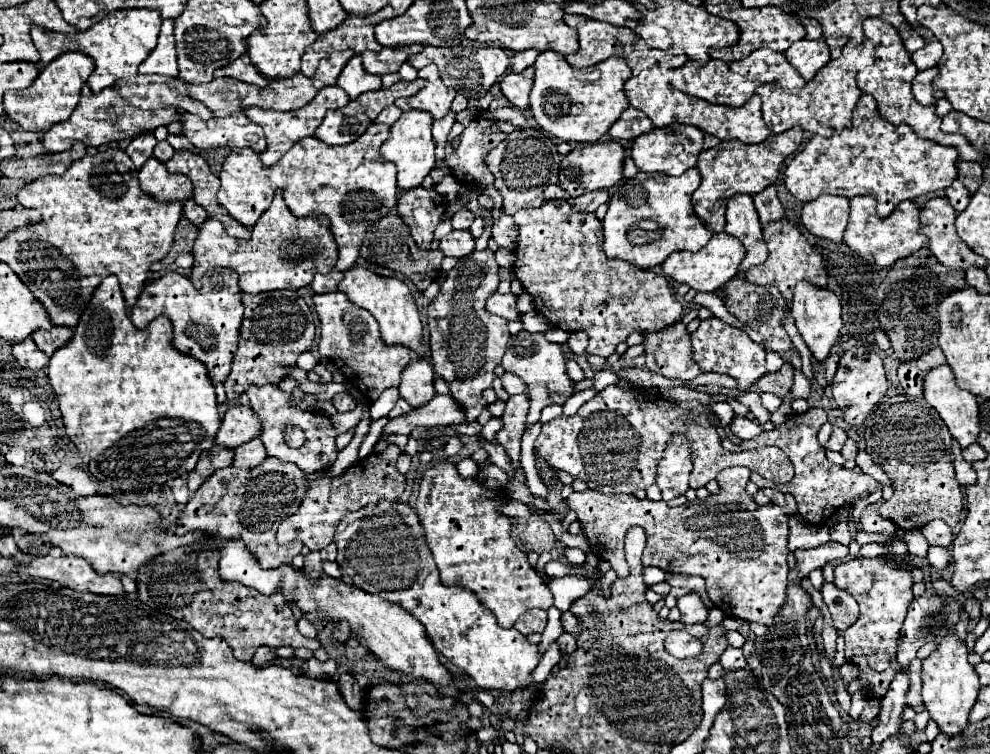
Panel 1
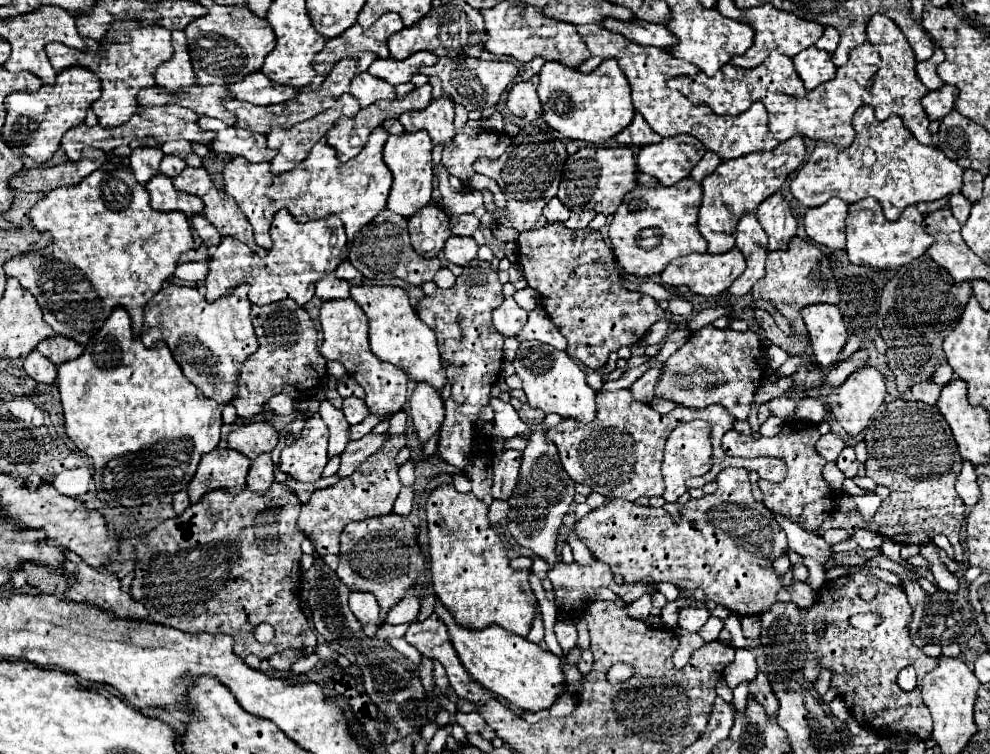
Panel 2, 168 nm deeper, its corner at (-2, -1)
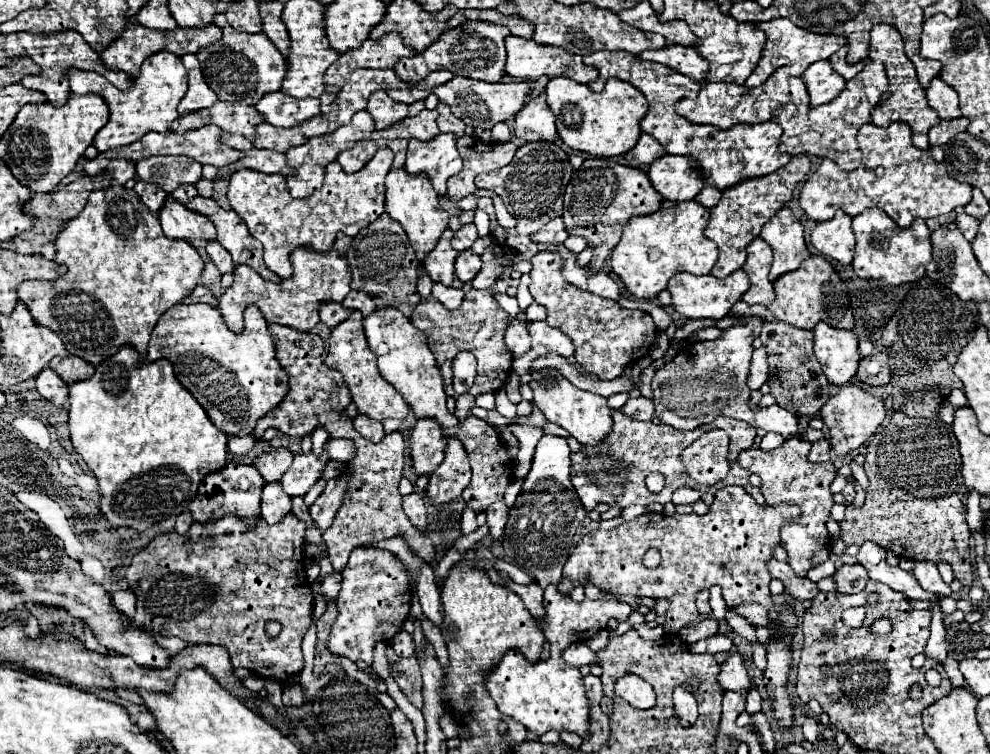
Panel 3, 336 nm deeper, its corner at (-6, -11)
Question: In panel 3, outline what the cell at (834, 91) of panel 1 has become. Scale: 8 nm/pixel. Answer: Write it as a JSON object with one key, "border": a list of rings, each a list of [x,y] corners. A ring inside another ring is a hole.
{"border":[[[869,61],[853,79],[847,81],[845,89],[829,103],[821,105],[821,107],[813,107],[809,109],[807,115],[793,115],[789,121],[783,121],[783,135],[781,135],[781,143],[779,143],[779,151],[781,153],[789,153],[789,155],[799,155],[799,153],[807,153],[807,155],[819,155],[819,157],[829,157],[831,161],[835,161],[843,171],[853,171],[861,165],[861,151],[857,147],[857,131],[863,123],[871,121],[871,109],[877,105],[877,101],[881,99],[881,95],[887,91],[889,83],[887,83],[887,75],[885,75],[885,67],[881,61]]]}

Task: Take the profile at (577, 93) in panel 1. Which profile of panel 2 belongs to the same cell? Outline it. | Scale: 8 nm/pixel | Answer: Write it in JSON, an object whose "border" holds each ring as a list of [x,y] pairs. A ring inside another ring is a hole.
{"border":[[[605,59],[589,75],[583,75],[581,71],[565,67],[557,61],[547,61],[539,73],[539,79],[537,93],[543,103],[543,119],[565,139],[599,145],[621,133],[633,121],[635,109],[631,105],[631,85],[625,73],[619,69],[617,59]]]}

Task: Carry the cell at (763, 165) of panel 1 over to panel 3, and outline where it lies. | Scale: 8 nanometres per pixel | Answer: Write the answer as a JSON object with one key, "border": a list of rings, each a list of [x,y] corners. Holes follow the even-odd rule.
{"border":[[[797,155],[791,157],[791,161],[777,169],[775,173],[763,175],[763,177],[753,177],[753,179],[743,179],[733,187],[727,187],[719,199],[719,203],[711,209],[711,219],[709,225],[705,227],[705,237],[717,243],[719,247],[719,259],[713,267],[715,277],[727,277],[729,273],[737,271],[745,263],[745,247],[755,239],[761,231],[761,227],[767,223],[769,217],[777,213],[789,199],[799,181],[805,181],[805,177],[811,171],[811,161],[807,155]]]}

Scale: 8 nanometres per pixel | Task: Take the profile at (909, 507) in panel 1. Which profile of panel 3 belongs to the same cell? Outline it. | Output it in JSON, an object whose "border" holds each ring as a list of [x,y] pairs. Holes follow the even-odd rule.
{"border":[[[897,411],[889,421],[885,421],[877,429],[873,439],[867,443],[863,467],[869,477],[867,499],[861,509],[847,507],[847,515],[841,521],[841,539],[845,541],[845,545],[863,545],[865,541],[875,541],[883,549],[891,549],[893,553],[905,559],[933,561],[933,563],[947,561],[955,571],[955,579],[959,579],[965,587],[969,587],[973,583],[973,569],[969,555],[971,531],[965,521],[965,503],[969,489],[963,483],[961,455],[951,425],[943,423],[937,417],[913,419]]]}

